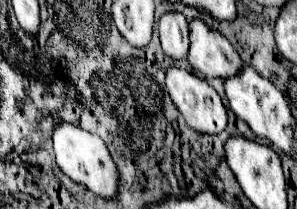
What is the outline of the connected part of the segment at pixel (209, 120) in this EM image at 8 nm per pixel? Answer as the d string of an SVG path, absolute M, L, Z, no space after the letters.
M168 67L166 91L168 91L172 103L176 105L176 109L180 111L180 115L184 117L184 121L188 123L190 129L194 129L198 133L210 133L210 135L216 135L216 133L226 129L226 109L222 105L220 95L206 81L198 79L194 73L182 71L178 67Z

